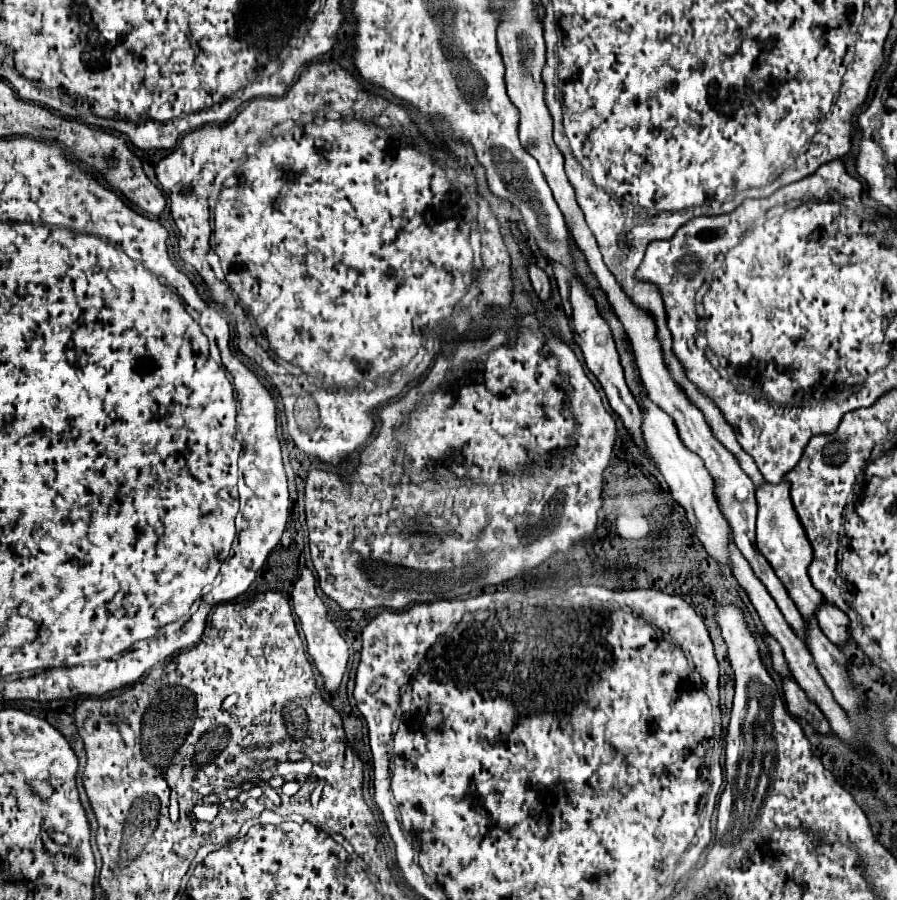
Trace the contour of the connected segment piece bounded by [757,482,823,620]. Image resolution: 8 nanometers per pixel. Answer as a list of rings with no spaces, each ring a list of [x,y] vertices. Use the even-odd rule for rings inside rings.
[[[781,482],[777,486],[765,484],[757,488],[757,504],[759,504],[759,514],[757,514],[757,546],[761,554],[769,560],[781,582],[785,584],[789,596],[797,604],[799,612],[803,618],[811,620],[815,612],[819,610],[823,602],[823,594],[813,588],[811,578],[807,574],[807,568],[813,560],[813,550],[811,544],[807,542],[807,536],[803,534],[803,526],[797,522],[797,514],[791,506],[789,498],[789,486],[787,482]]]

